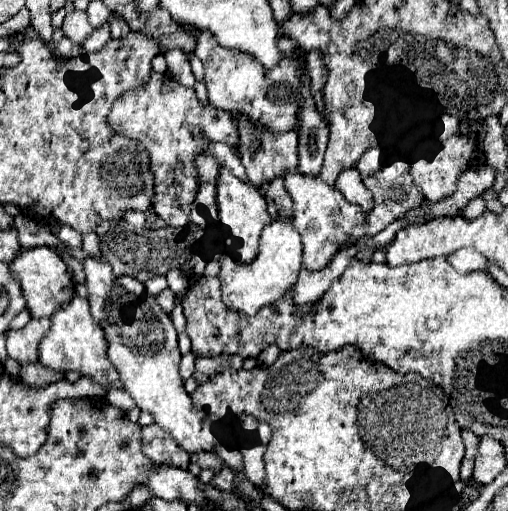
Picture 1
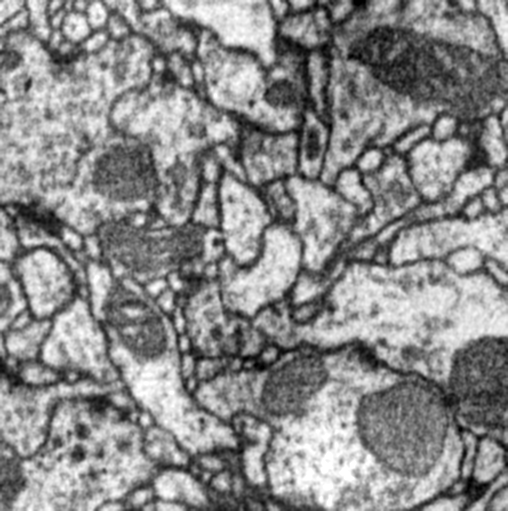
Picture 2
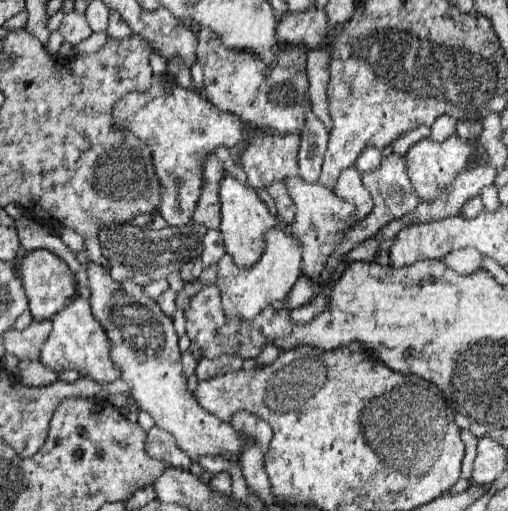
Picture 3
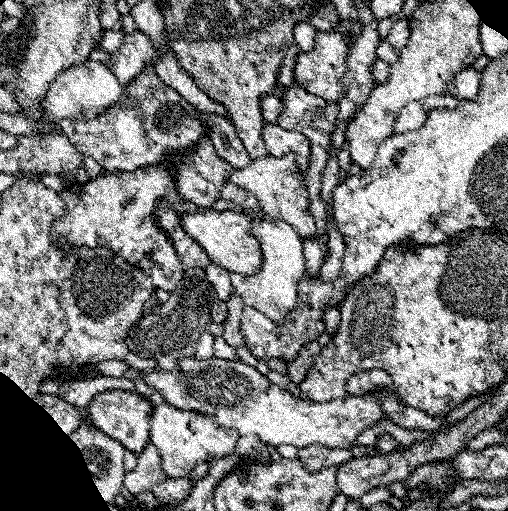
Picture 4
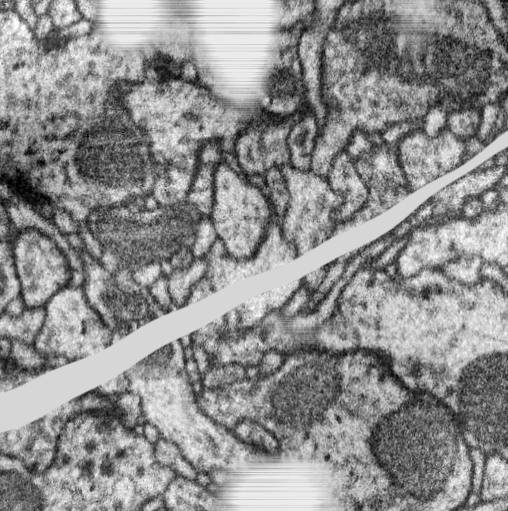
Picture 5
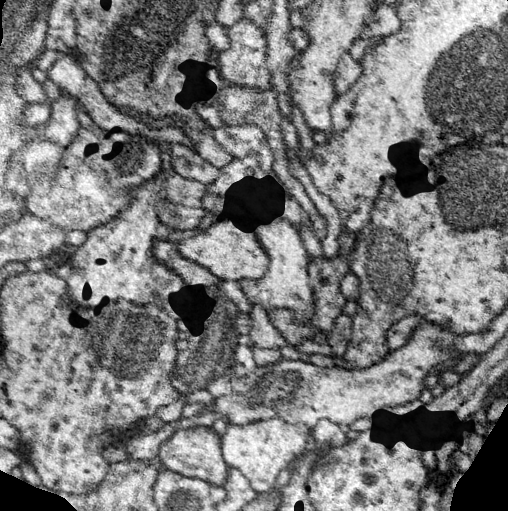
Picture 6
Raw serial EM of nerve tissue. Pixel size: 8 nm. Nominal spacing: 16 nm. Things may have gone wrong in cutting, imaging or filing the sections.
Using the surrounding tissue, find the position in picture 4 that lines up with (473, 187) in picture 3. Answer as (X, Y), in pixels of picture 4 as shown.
(368, 56)

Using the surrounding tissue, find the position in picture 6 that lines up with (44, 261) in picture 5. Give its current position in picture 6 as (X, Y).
(192, 447)

